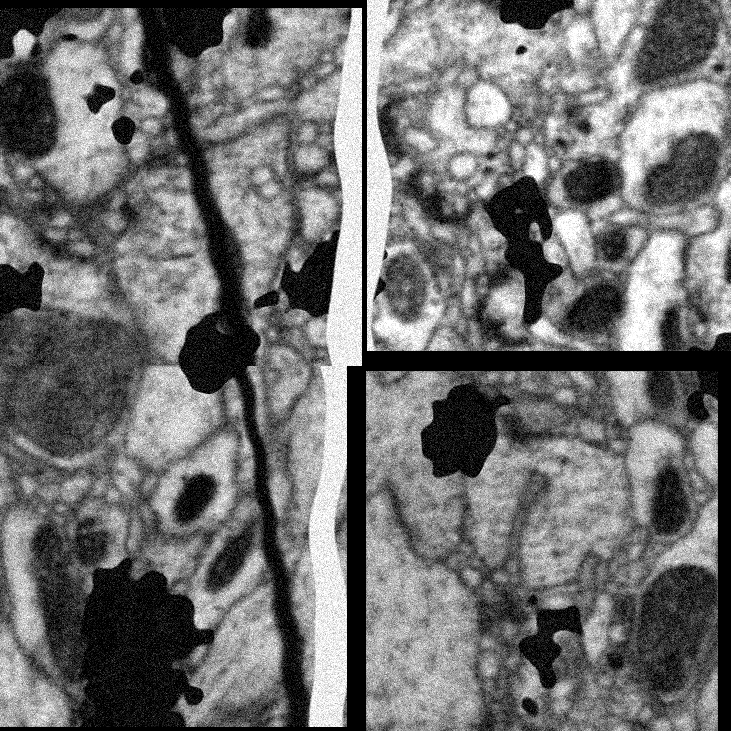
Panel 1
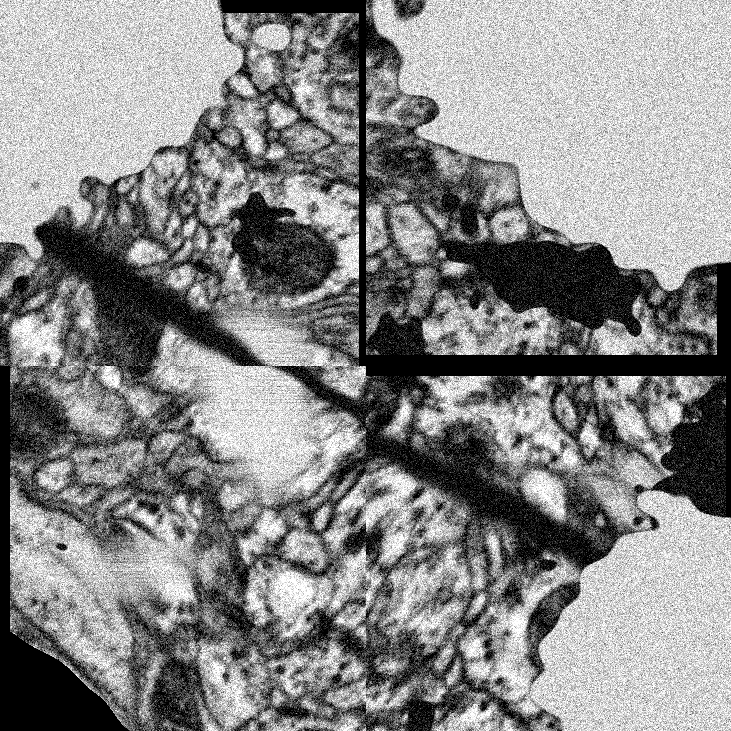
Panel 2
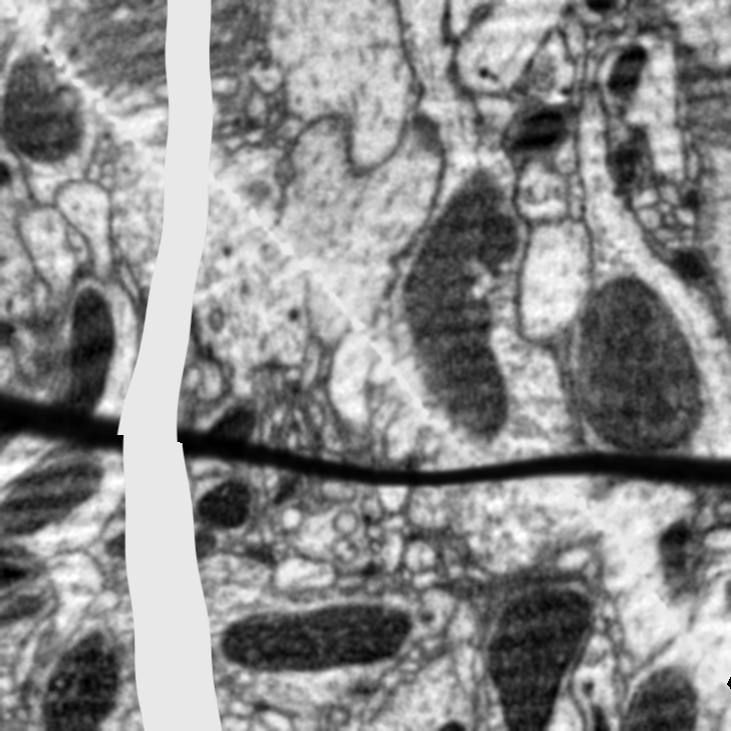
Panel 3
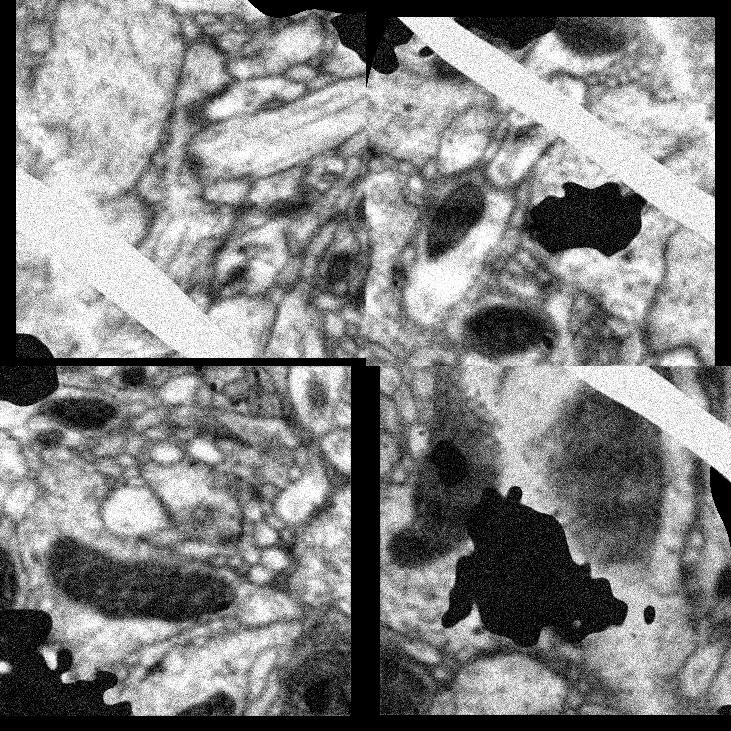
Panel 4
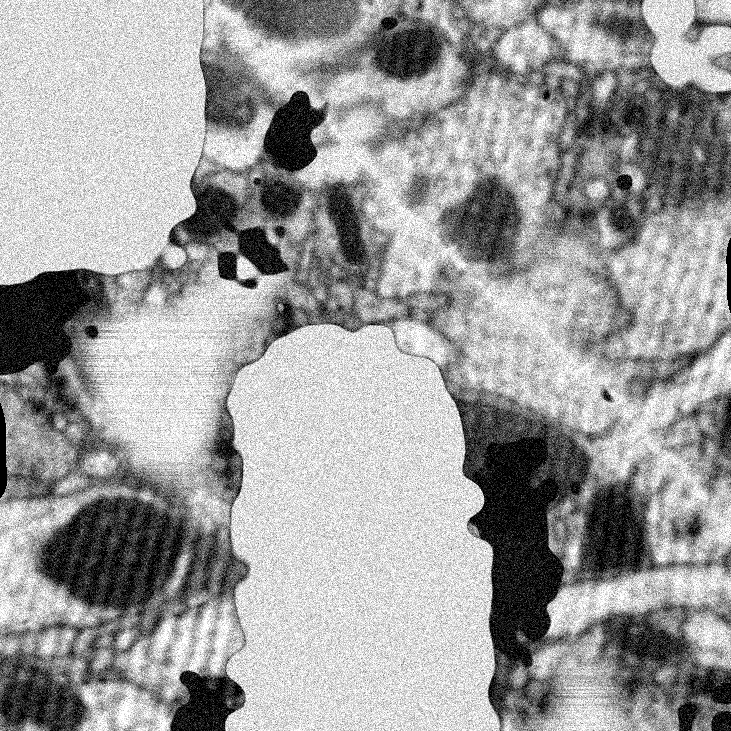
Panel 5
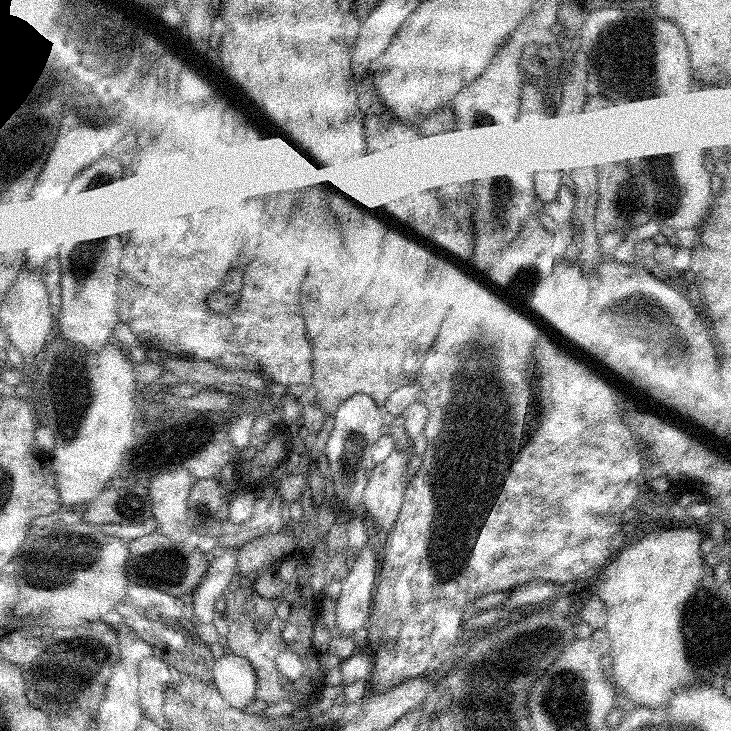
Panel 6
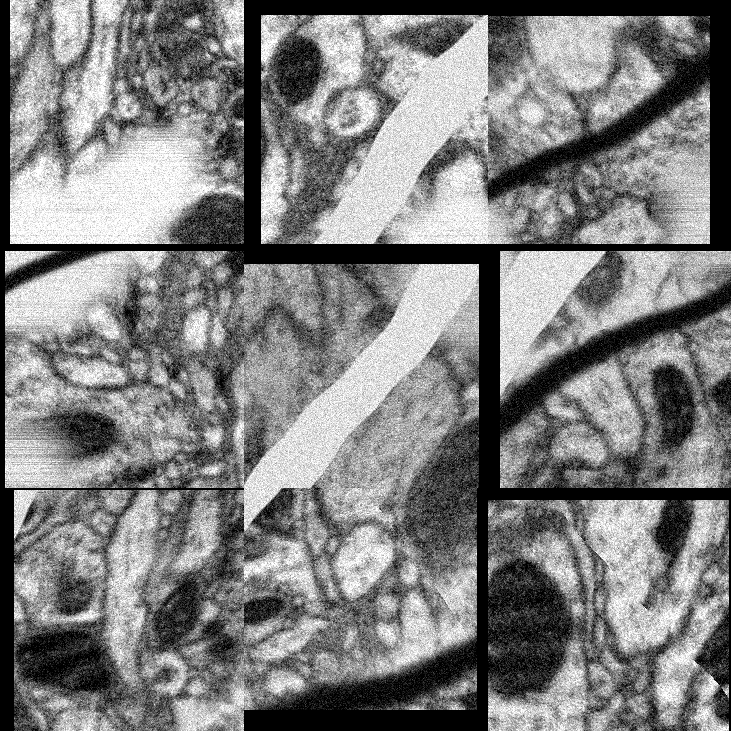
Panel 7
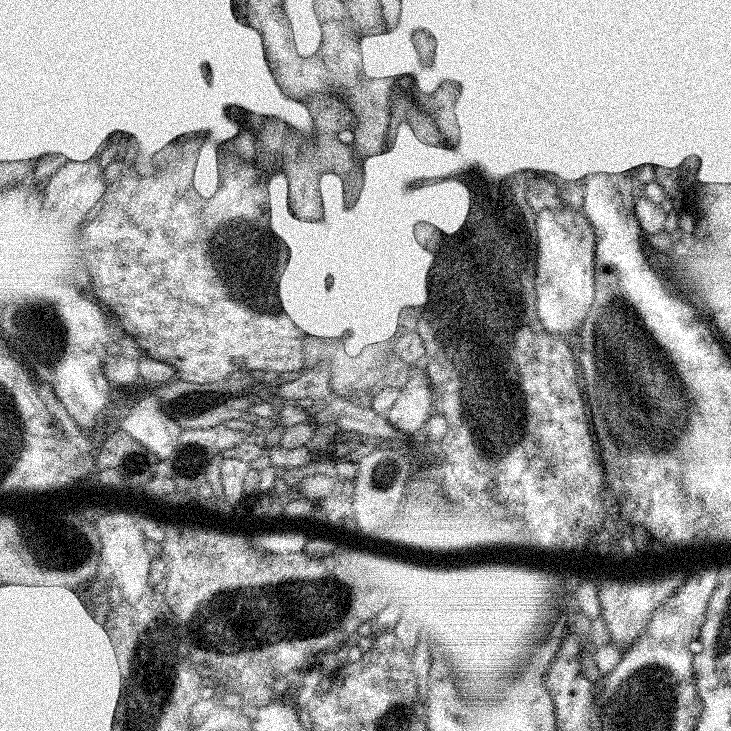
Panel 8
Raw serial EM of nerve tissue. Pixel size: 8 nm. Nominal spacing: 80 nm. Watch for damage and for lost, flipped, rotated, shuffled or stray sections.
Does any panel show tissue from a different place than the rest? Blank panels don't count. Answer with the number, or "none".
2

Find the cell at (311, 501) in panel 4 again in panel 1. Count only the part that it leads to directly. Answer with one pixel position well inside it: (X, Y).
(318, 205)

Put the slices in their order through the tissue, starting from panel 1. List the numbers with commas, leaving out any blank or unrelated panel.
1, 6, 4, 3, 8, 5, 7

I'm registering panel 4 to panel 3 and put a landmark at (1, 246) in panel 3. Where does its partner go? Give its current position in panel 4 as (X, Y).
(436, 108)

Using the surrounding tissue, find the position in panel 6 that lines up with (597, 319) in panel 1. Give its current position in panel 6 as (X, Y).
(158, 443)

